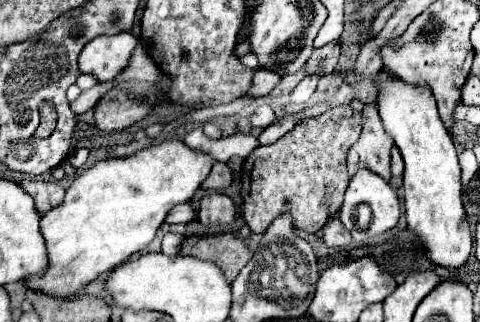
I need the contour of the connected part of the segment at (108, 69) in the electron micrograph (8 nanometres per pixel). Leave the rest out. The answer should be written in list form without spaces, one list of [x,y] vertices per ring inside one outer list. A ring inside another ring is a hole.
[[[131,31],[117,35],[99,35],[89,41],[79,55],[79,71],[91,73],[97,81],[113,81],[129,63],[137,45]]]

